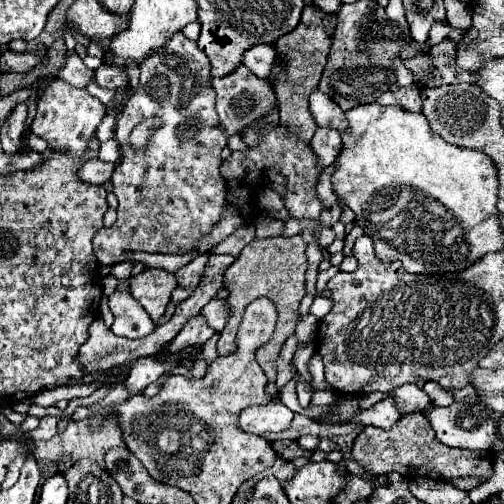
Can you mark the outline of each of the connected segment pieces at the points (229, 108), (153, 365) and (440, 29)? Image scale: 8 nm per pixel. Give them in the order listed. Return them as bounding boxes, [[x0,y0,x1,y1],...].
[[210,66,278,138],[124,358,168,392],[430,22,464,44]]

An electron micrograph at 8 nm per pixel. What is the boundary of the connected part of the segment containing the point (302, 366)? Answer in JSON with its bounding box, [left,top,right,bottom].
[294,342,316,382]

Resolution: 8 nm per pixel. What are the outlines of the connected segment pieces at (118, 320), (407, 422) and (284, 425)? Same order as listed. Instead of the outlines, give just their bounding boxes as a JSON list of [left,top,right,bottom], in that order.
[[108,292,154,338],[352,412,492,482],[238,400,294,434]]

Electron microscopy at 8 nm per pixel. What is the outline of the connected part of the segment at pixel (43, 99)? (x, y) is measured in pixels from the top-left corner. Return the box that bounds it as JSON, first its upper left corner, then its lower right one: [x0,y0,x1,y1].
[30,78,106,156]

